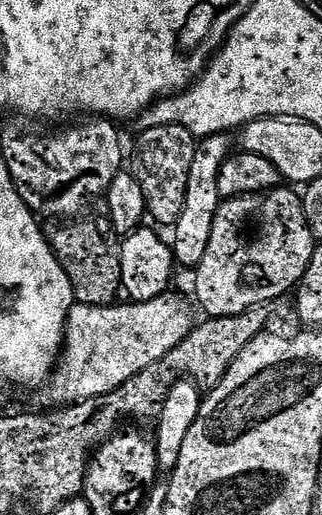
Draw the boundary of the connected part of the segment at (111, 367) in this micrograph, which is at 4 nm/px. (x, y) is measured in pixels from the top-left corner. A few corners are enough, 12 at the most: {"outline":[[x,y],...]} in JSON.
{"outline":[[174,291],[75,304],[59,406],[104,395],[192,328]]}

